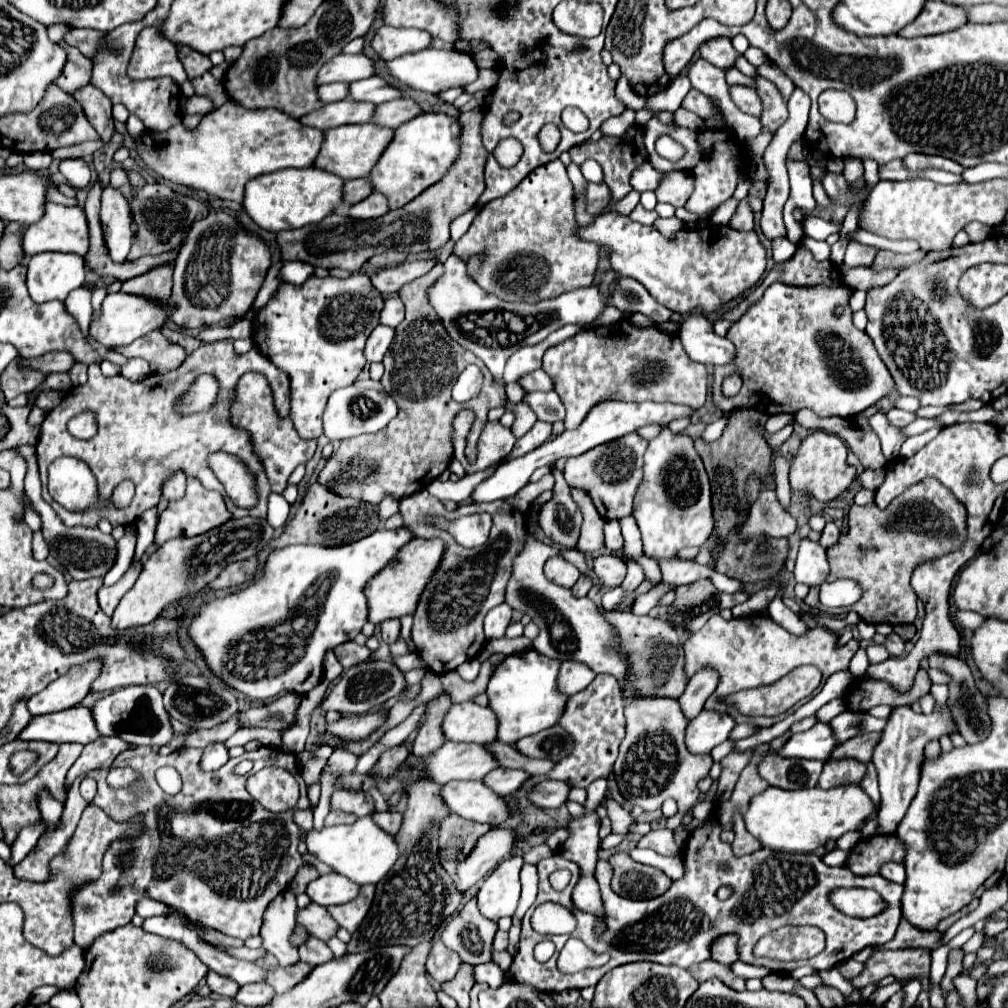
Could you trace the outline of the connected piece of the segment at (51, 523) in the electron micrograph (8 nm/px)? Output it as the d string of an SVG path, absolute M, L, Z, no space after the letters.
M21 446L17 448L25 460L27 460L27 476L25 476L25 492L31 498L33 506L37 508L41 520L43 520L43 538L49 544L51 556L71 574L73 580L87 580L93 576L105 576L105 572L113 566L115 560L115 540L111 534L103 534L99 528L85 528L85 526L75 526L75 528L65 528L53 508L43 502L41 498L41 482L39 482L39 470L37 470L37 460L35 460L35 448L33 446Z

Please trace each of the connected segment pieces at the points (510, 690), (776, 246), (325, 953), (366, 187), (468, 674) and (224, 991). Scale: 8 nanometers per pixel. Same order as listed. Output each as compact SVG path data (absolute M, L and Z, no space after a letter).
M535 648L525 650L521 654L507 656L493 672L487 696L489 708L499 718L499 732L497 740L503 744L515 744L517 740L547 730L555 726L563 716L563 706L567 704L567 696L559 694L557 676L559 676L559 662L555 658L547 658L539 654Z
M777 238L773 240L773 258L775 262L785 262L795 254L795 244L789 242L787 238Z
M309 938L305 944L299 946L299 958L301 962L307 962L311 966L319 966L323 962L333 960L333 952L319 938Z
M359 178L359 180L347 180L345 182L345 202L357 204L363 198L367 198L369 194L373 194L371 190L371 182L367 182L367 178Z
M471 658L471 660L467 660L467 662L463 662L459 668L457 668L457 672L459 672L459 676L463 678L463 680L475 680L477 678L477 674L479 674L479 660L477 658Z
M207 972L207 984L211 986L211 990L215 992L215 994L221 994L221 996L229 996L231 994L231 998L239 992L239 984L235 982L235 980L231 980L231 978L223 978L221 974L215 974L215 972Z

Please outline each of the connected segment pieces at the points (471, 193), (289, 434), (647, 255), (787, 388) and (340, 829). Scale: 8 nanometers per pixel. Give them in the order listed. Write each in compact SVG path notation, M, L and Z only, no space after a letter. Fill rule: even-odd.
M475 108L459 116L461 122L461 154L443 180L429 186L415 200L399 210L391 210L375 220L355 220L341 214L329 214L315 226L303 226L303 230L285 230L277 234L283 260L301 260L319 268L343 268L359 272L359 268L373 256L389 250L419 254L425 250L437 250L449 242L449 224L471 210L485 190L483 170L487 162L487 150L481 142L483 110Z
M257 372L244 374L237 384L235 396L237 396L237 400L231 406L231 422L235 422L237 426L241 426L243 430L247 430L251 434L253 444L255 444L255 452L265 466L271 490L277 494L283 494L293 470L301 462L311 460L311 456L315 454L317 442L299 438L299 434L293 430L293 422L287 416L285 418L279 416L279 412L273 404L271 386L263 374Z
M605 212L591 226L587 228L579 226L579 236L583 240L597 242L605 250L609 250L611 266L619 276L627 276L641 282L657 302L683 316L693 312L711 314L721 310L723 306L739 298L745 290L753 288L763 276L767 264L767 254L757 232L755 230L741 232L741 230L733 230L731 226L717 226L717 228L703 226L699 230L687 228L677 232L675 238L665 238L655 226L643 226L633 222L629 216L621 216L617 212Z
M771 284L765 290L765 296L753 304L747 314L731 326L727 338L737 348L737 358L729 366L715 368L713 374L713 400L723 412L731 412L739 406L753 406L767 414L795 414L801 408L813 410L817 416L841 416L853 418L865 408L873 406L881 398L895 392L895 382L879 358L871 338L857 330L851 322L849 314L849 288L847 286L787 286L787 284ZM835 308L843 308L843 314L837 318ZM731 374L739 374L743 378L743 386L739 394L727 398L721 392L723 378Z
M363 816L349 826L325 826L323 830L311 830L307 834L307 848L337 874L343 874L357 884L377 884L399 858L399 846L395 846L393 834L383 832L371 816Z

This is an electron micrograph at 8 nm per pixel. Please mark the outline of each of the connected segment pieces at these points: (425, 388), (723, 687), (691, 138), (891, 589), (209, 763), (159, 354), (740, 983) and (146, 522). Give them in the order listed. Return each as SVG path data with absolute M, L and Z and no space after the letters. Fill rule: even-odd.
M437 264L429 274L409 282L399 292L405 304L405 320L395 328L397 334L383 358L385 374L381 378L383 388L397 398L399 414L381 432L347 438L331 454L327 466L319 474L319 482L325 484L335 494L355 496L369 504L377 504L385 496L401 500L427 488L427 484L435 480L453 458L453 446L449 436L453 416L463 408L473 410L477 414L465 448L467 460L475 462L477 452L473 452L473 446L477 446L479 434L487 424L487 412L497 406L507 406L509 402L505 394L505 382L495 380L495 376L485 368L485 364L475 354L459 346L459 342L455 342L447 334L447 330L443 330L439 314L431 310L431 304L427 304L427 290L441 276L443 264ZM469 364L475 364L483 370L485 382L477 398L465 404L457 404L451 398L451 386Z
M715 614L715 616L711 616L709 620L707 620L707 624L699 630L699 632L695 632L687 642L685 642L685 646L683 646L683 650L685 650L685 670L687 670L687 676L691 678L699 668L703 668L703 666L713 666L717 672L719 672L719 686L717 686L717 690L711 694L711 698L707 700L707 704L705 704L705 708L713 708L713 710L719 710L719 712L729 712L729 716L731 716L731 708L733 706L729 706L727 702L725 702L725 698L727 696L731 696L731 694L737 694L737 692L741 692L741 690L747 690L747 688L759 688L759 686L771 686L773 682L777 682L779 678L783 678L785 674L789 674L791 670L795 670L797 666L801 666L801 664L813 664L813 666L817 666L821 672L823 672L823 682L833 674L833 672L837 672L837 670L847 670L847 666L849 666L849 660L853 658L853 654L857 652L857 648L859 648L859 642L857 640L851 640L851 642L847 642L845 646L839 646L837 644L839 642L839 634L835 634L835 632L829 632L829 630L825 630L825 628L811 628L805 636L801 636L801 638L797 638L797 636L791 636L785 628L781 628L779 624L775 624L773 620L769 620L769 618L763 618L763 616L747 616L747 618L733 618L733 620L729 620L729 622L725 622L719 614Z
M649 120L645 126L643 126L643 138L645 138L645 150L649 154L649 162L657 168L657 170L685 170L689 174L693 174L695 178L695 190L691 194L691 198L687 200L685 208L693 214L699 214L701 218L709 218L709 214L721 204L725 202L727 198L733 196L735 192L735 186L737 186L737 178L743 170L739 170L739 164L735 160L731 160L731 146L735 144L733 136L725 130L719 130L719 132L711 132L711 130L705 130L705 132L691 132L687 128L669 128L665 124L661 124L659 120ZM663 134L669 134L673 140L677 140L683 148L685 148L685 154L679 162L671 162L667 158L663 158L661 154L657 154L655 150L655 142L657 138L661 138Z
M927 478L927 480L911 486L905 494L895 498L885 510L879 510L875 504L869 504L869 506L855 506L853 504L849 510L847 534L841 536L837 546L827 550L827 558L831 564L831 574L829 574L827 582L835 582L839 578L855 580L863 590L861 600L855 602L853 606L847 606L847 608L827 608L819 602L819 592L809 592L803 602L813 610L817 608L819 612L829 612L829 614L841 614L841 612L853 610L867 624L893 624L893 626L913 624L913 620L917 616L917 596L915 596L913 588L909 586L911 570L919 562L931 562L931 558L941 558L943 554L951 554L955 550L961 550L965 538L967 538L965 506L943 484L939 484L933 478Z
M217 742L217 744L209 744L203 752L203 758L201 758L201 768L203 770L217 770L221 768L225 762L229 760L229 750L223 742Z
M149 332L147 336L137 338L127 346L115 346L111 350L127 358L145 358L151 366L151 372L155 374L167 374L173 368L179 368L187 356L181 346L169 342L161 332Z
M707 960L707 962L699 962L695 966L689 966L687 968L689 974L697 980L697 982L705 982L709 978L719 978L723 984L727 984L729 988L737 990L737 992L743 992L745 990L745 980L743 978L737 978L729 966L723 966L715 960Z
M158 509L146 510L136 521L138 530L134 559L141 560L145 550L153 543L158 519Z

